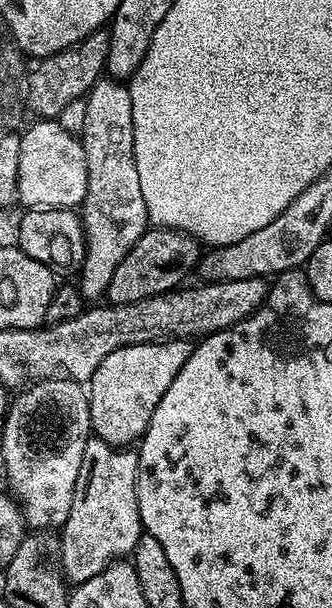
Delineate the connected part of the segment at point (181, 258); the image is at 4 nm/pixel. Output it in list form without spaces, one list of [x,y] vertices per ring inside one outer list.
[[[152,226],[145,229],[145,233],[127,250],[127,258],[119,262],[119,267],[115,269],[115,274],[111,278],[111,286],[107,293],[107,300],[110,305],[114,304],[134,304],[140,300],[146,300],[152,296],[162,296],[165,292],[172,292],[186,283],[185,275],[189,271],[198,267],[203,255],[203,245],[200,240],[196,240],[191,234],[180,232],[174,228],[154,228]]]

